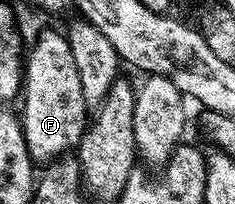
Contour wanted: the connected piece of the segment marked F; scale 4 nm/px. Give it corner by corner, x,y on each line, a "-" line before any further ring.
42,30
32,41
23,62
23,99
20,104
21,131
25,134
29,156
38,165
48,165
72,153
81,143
87,127
87,109
79,70
75,70
75,58
71,55
71,46
65,40
64,31

